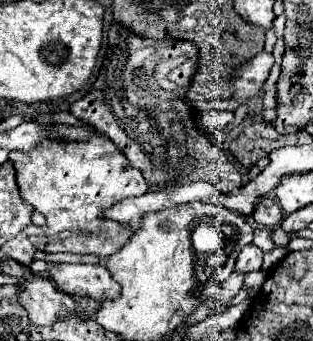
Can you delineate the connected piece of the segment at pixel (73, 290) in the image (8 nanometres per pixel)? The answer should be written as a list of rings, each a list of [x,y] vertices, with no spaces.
[[[53,263],[49,269],[53,281],[59,285],[59,289],[71,297],[89,297],[95,301],[105,301],[105,299],[117,299],[121,293],[121,287],[117,281],[113,281],[111,273],[103,265],[69,265],[69,263]]]

